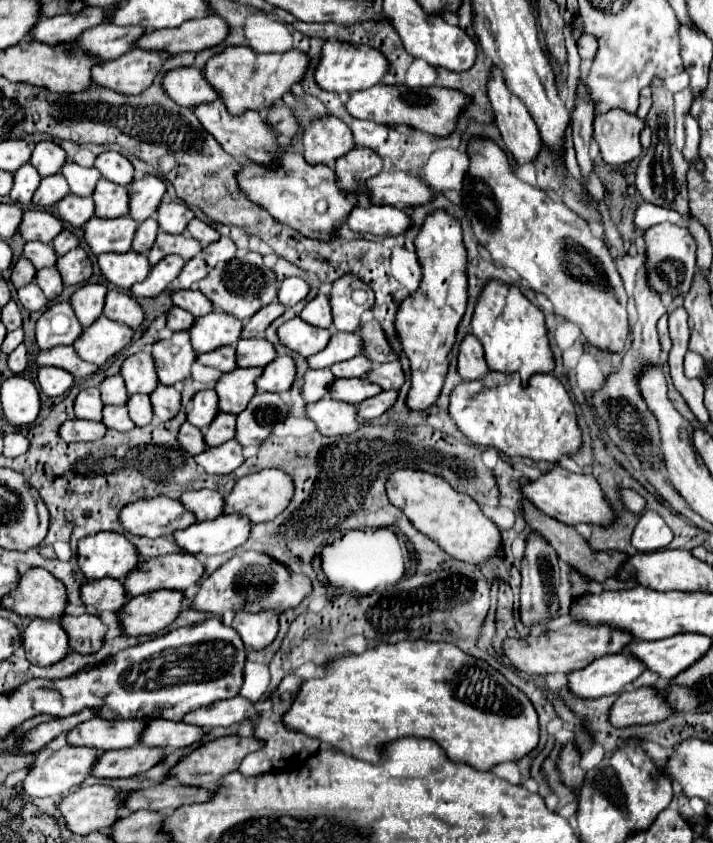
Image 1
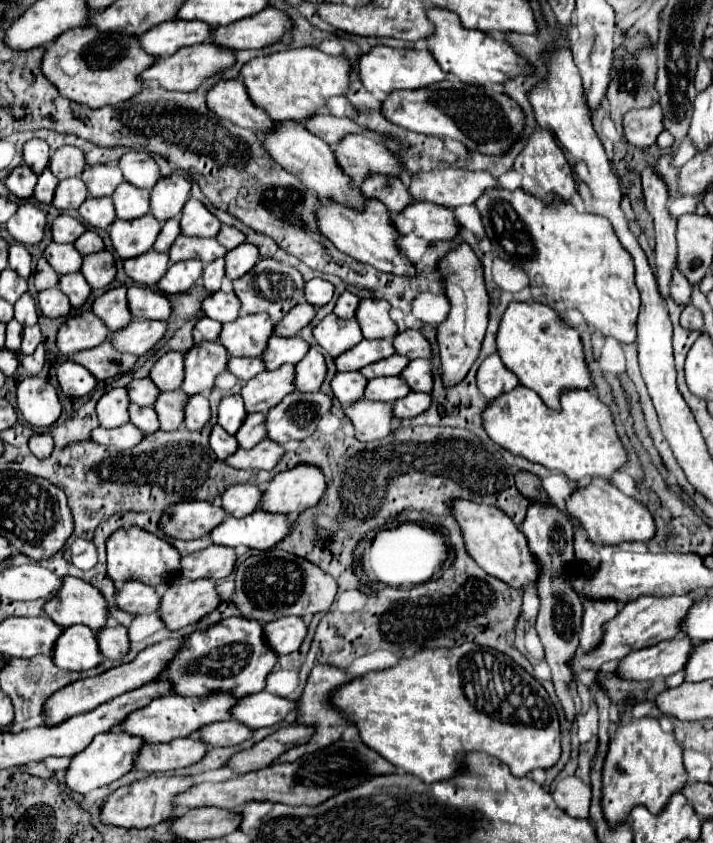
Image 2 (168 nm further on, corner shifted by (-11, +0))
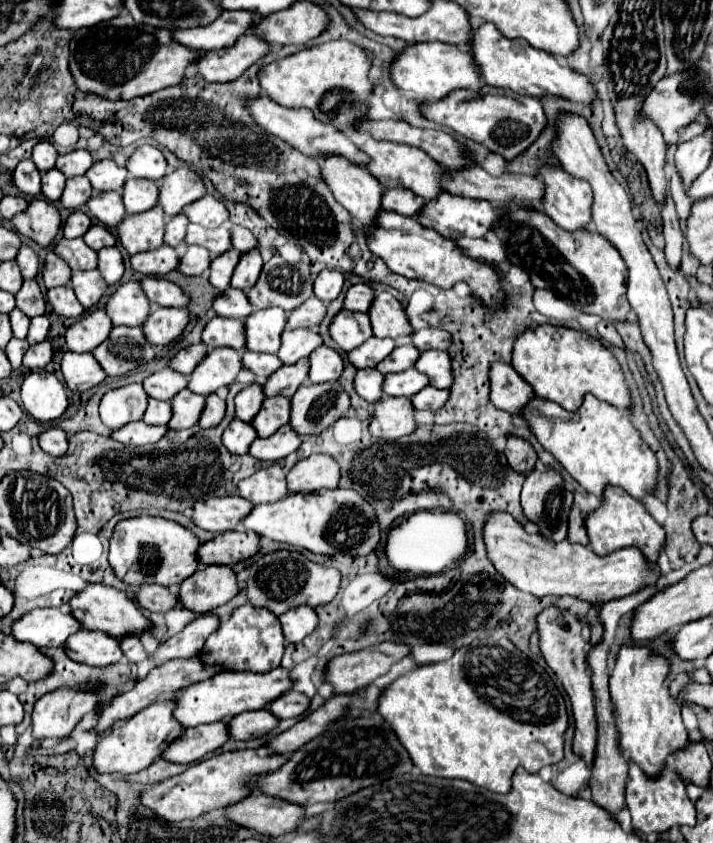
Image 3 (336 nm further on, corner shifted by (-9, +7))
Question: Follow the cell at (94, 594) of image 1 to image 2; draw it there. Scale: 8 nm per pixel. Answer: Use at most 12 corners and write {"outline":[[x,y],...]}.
{"outline":[[125,582],[117,606],[131,614],[153,614],[161,596],[143,582]]}

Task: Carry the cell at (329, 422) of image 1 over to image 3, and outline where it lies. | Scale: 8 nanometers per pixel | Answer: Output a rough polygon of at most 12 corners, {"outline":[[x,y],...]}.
{"outline":[[407,397],[373,403],[369,433],[395,439],[413,433],[413,405]]}

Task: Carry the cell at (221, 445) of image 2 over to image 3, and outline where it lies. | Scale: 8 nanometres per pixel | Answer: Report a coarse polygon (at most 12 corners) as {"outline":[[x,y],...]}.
{"outline":[[231,421],[223,445],[233,455],[245,455],[257,437],[251,423]]}

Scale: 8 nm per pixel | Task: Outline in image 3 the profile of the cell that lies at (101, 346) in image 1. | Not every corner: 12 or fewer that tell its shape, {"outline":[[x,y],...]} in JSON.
{"outline":[[159,307],[143,323],[151,345],[167,345],[189,321],[187,309]]}

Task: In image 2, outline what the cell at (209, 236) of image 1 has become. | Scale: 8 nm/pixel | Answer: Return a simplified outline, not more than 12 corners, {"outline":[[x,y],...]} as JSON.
{"outline":[[223,224],[217,240],[227,250],[245,242],[245,234]]}

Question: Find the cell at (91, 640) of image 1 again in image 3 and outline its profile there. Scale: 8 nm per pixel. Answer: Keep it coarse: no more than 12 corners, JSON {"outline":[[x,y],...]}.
{"outline":[[135,635],[121,637],[123,655],[133,663],[147,657]]}

